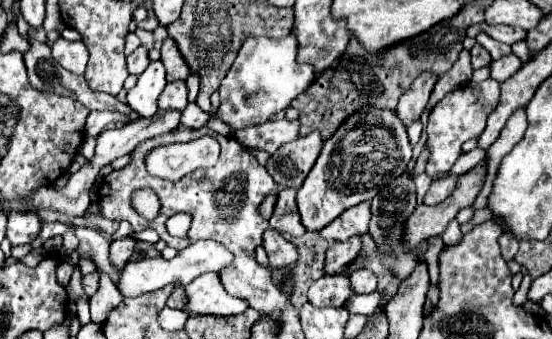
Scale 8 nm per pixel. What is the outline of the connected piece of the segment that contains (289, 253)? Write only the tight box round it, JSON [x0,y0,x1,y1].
[262,231,298,267]

